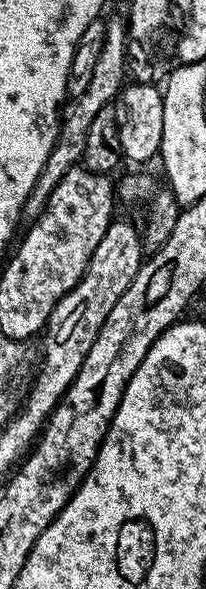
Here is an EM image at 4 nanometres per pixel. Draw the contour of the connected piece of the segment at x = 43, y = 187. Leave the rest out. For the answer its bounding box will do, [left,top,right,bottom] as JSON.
[22,16,127,223]

